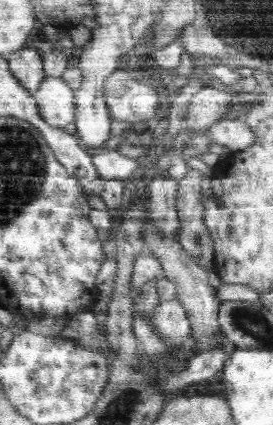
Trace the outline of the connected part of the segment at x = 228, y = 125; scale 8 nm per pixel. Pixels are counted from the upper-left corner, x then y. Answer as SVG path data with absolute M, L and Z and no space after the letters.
M244 118L218 120L205 131L205 135L213 143L227 146L234 152L245 150L255 142L255 135L250 131Z

